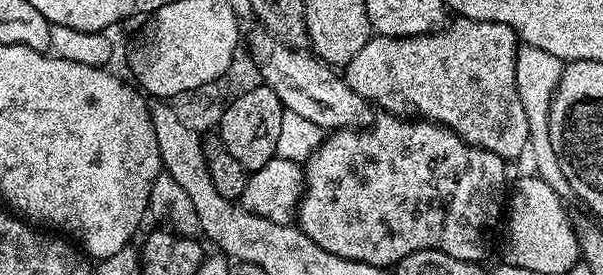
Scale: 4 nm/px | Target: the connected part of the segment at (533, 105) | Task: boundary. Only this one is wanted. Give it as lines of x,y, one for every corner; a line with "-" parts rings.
521,45
516,55
516,83
524,111
527,114
530,154
533,154
535,175
545,180
546,184
553,188
561,199
566,200
573,195
572,189
569,181
566,180
557,153
554,152
552,140
549,138
549,110
552,107
553,94
564,74
564,68
565,63
560,58
533,46

